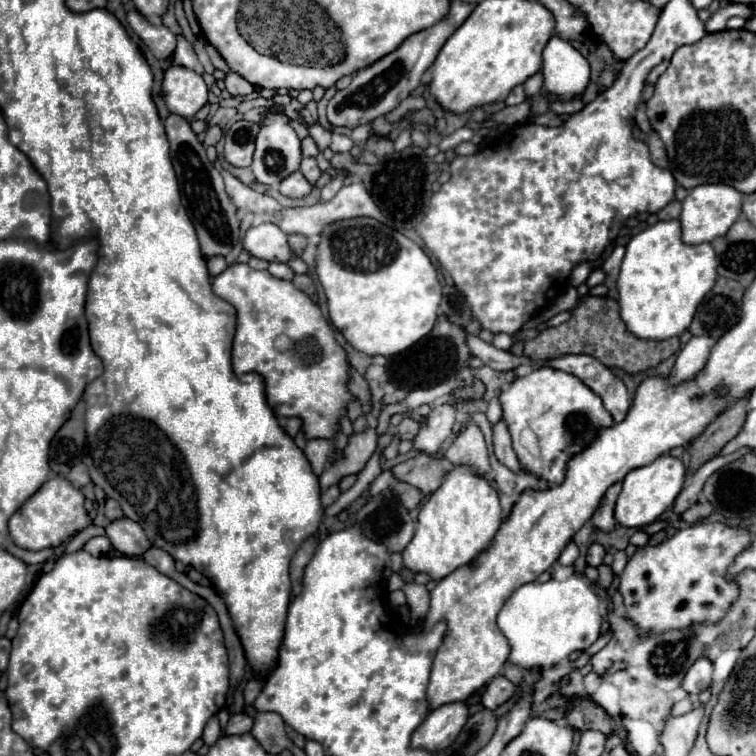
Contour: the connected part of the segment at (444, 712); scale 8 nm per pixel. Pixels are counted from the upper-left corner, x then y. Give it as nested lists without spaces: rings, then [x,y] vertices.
[[[465,702],[443,704],[429,712],[425,722],[413,734],[413,748],[425,748],[431,752],[441,752],[451,746],[469,718],[469,708]]]

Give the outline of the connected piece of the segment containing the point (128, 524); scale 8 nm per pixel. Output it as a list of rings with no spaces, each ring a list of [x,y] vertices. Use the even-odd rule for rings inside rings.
[[[129,518],[113,520],[105,530],[111,544],[127,556],[141,556],[147,548],[151,548],[151,542],[143,534],[143,528]]]

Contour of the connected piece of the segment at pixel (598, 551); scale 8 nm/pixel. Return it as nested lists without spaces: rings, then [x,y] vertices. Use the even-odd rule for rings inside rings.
[[[591,544],[587,552],[587,564],[597,568],[603,562],[603,556],[605,556],[605,548],[601,544]]]

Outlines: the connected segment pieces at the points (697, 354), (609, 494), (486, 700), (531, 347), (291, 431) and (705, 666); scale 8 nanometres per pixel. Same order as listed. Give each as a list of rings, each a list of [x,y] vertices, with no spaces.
[[[693,336],[677,354],[677,360],[671,372],[671,382],[679,384],[681,380],[695,378],[699,370],[705,368],[705,362],[709,358],[713,344],[715,340],[711,336]]]
[[[617,482],[617,484],[613,484],[613,486],[605,492],[605,496],[603,496],[603,500],[601,500],[601,506],[597,508],[597,512],[595,512],[593,518],[591,518],[591,522],[593,522],[601,532],[611,532],[611,530],[615,528],[613,510],[615,510],[615,502],[617,502],[619,492],[621,492],[621,484]]]
[[[495,676],[495,678],[487,684],[487,688],[485,688],[483,696],[481,696],[481,702],[483,702],[485,708],[495,710],[497,706],[505,704],[505,702],[515,694],[515,690],[517,690],[515,684],[511,684],[505,676]]]
[[[587,296],[581,300],[579,306],[575,306],[571,318],[555,328],[545,328],[537,338],[533,340],[527,340],[525,342],[525,350],[523,354],[535,362],[545,362],[545,360],[551,360],[551,358],[559,358],[559,356],[565,356],[565,354],[589,354],[593,358],[597,358],[599,362],[603,362],[605,366],[609,368],[623,368],[625,372],[629,374],[637,374],[637,372],[643,372],[647,368],[655,368],[659,362],[667,360],[671,354],[675,354],[679,350],[679,338],[669,338],[669,340],[641,340],[641,338],[635,338],[627,328],[625,328],[625,322],[619,318],[619,304],[617,300],[609,298],[609,296]]]
[[[296,417],[279,418],[279,423],[292,438],[294,438],[297,435],[302,425],[301,420]]]
[[[699,658],[689,672],[683,678],[683,688],[689,694],[699,694],[711,686],[711,674],[713,674],[713,664],[707,658]]]

